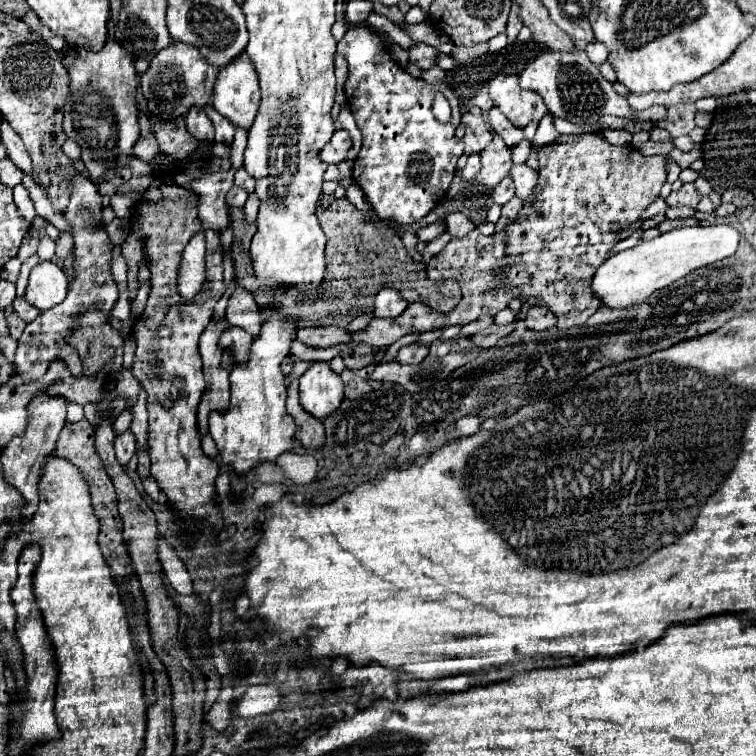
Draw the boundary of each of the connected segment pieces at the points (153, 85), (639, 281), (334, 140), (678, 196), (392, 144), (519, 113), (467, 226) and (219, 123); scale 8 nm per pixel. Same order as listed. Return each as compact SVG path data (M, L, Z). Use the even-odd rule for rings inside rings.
M174 42L168 48L160 50L148 70L140 76L140 86L146 98L148 114L156 120L172 122L176 118L184 118L192 106L206 106L214 92L214 82L218 76L218 68L208 64L196 46Z
M686 226L660 234L650 242L640 242L608 258L596 272L592 290L606 308L628 308L646 302L656 290L674 284L686 274L732 256L738 248L740 232L734 226Z
M336 130L334 136L330 138L330 142L322 148L320 152L320 158L326 162L326 164L340 164L348 150L352 148L352 140L350 140L350 134L346 130Z
M682 184L682 188L678 192L672 192L666 198L666 204L670 208L676 208L676 206L692 206L692 208L696 208L698 202L700 202L700 194L696 192L694 184Z
M352 26L346 36L338 42L338 54L348 60L348 80L346 80L346 98L354 114L354 120L364 136L362 150L354 160L352 178L364 190L366 200L382 218L392 218L398 224L414 224L422 220L430 210L444 200L452 178L456 174L456 162L464 154L464 144L454 136L460 124L460 102L446 84L428 84L426 80L412 78L404 68L400 68L392 58L382 38L368 26ZM442 92L452 106L450 122L442 124L432 112L434 94Z
M498 74L487 86L494 106L498 106L514 126L524 128L530 122L538 122L548 112L534 90L520 88L516 74Z
M452 212L446 216L446 230L454 236L454 238L462 238L466 236L470 230L474 230L474 224L460 212Z
M206 106L206 112L208 112L208 116L210 116L210 120L212 120L214 128L216 128L214 142L220 142L220 144L230 146L232 140L234 140L234 132L236 132L232 128L232 124L228 124L228 120L224 120L224 116L220 116L212 106Z

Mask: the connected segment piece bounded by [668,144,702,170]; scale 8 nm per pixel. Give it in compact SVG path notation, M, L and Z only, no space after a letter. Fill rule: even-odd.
M696 144L696 148L694 148L692 152L682 152L682 150L674 148L668 156L670 156L670 158L684 170L684 168L688 168L688 164L692 164L694 160L698 160L698 158L702 156L702 152L700 152L700 144Z

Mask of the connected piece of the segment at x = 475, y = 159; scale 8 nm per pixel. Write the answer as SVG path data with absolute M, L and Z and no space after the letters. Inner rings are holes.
M472 154L468 156L468 164L462 168L462 172L458 172L458 176L466 182L470 182L472 178L476 178L476 174L480 172L480 156L478 154Z

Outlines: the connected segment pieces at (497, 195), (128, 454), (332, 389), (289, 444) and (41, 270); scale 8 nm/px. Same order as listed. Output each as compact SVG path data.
M508 174L508 176L494 188L492 198L494 198L494 202L496 202L498 206L504 206L512 196L514 196L514 182L512 182L512 176Z
M128 430L120 436L116 436L114 440L114 448L116 448L116 458L122 466L126 466L130 462L130 458L136 454L136 440L134 440L134 434Z
M316 362L306 374L300 376L300 404L318 420L334 414L344 400L344 386L328 362Z
M268 320L268 324L262 324L262 334L252 342L248 364L238 364L230 350L224 352L224 368L230 368L232 396L226 414L212 412L210 436L216 442L222 462L232 466L238 476L246 476L260 462L276 462L282 452L294 448L296 424L286 412L286 384L280 370L282 360L288 356L294 334L296 324Z
M44 260L30 272L30 280L28 280L24 298L28 304L32 304L40 312L44 312L44 310L50 310L52 306L64 302L66 292L68 292L68 278L66 278L64 270L58 264Z

